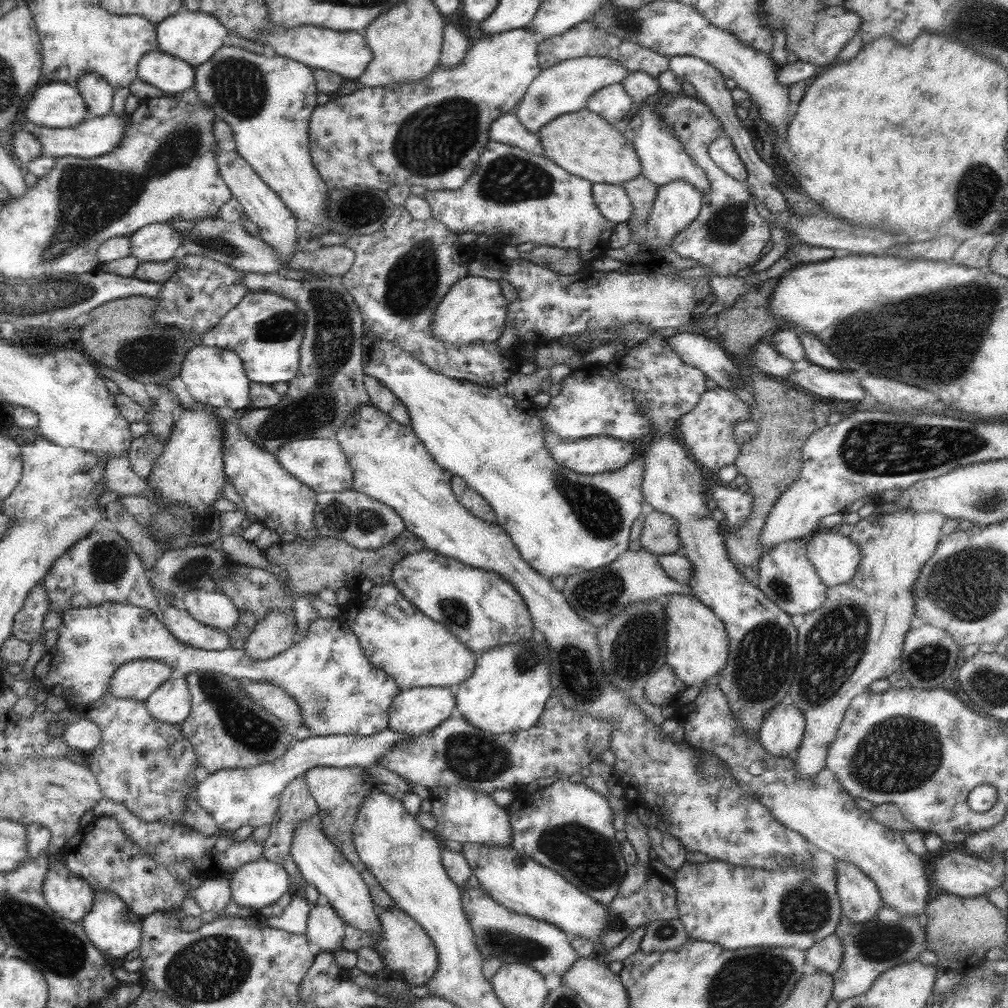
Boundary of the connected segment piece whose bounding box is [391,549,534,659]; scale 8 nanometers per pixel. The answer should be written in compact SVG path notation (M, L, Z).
M423 549L406 555L393 566L391 583L420 612L430 616L432 620L438 620L440 624L446 624L446 628L450 628L450 632L458 636L458 640L462 640L462 644L470 648L477 659L496 646L516 644L533 636L532 618L522 596L516 592L516 588L510 582L506 582L502 576L494 572L466 566L456 559Z

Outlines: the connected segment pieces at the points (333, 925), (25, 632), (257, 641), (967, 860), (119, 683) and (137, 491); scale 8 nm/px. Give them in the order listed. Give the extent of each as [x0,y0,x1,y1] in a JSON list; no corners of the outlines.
[[305,896,346,954],[12,581,49,644],[244,611,297,660],[934,851,1006,899],[108,660,172,701],[104,455,152,498]]

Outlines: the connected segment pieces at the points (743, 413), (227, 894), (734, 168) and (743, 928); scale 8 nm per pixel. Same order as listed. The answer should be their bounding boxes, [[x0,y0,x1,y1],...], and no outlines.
[[678,385,750,471],[187,876,231,912],[708,134,747,182],[675,855,842,950]]

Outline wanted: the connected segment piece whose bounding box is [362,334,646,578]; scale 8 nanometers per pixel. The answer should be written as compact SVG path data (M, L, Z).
M365 334L363 344L364 374L380 380L406 406L412 432L433 456L434 462L451 472L452 476L460 476L488 502L496 515L497 525L510 535L517 551L530 563L530 567L548 578L569 577L600 568L629 550L632 524L646 510L641 489L644 451L639 451L634 460L614 472L588 476L578 474L558 464L546 450L545 430L541 419L536 416L539 409L531 400L516 402L501 388L442 376L396 344L385 342L381 336L372 339L371 335Z

